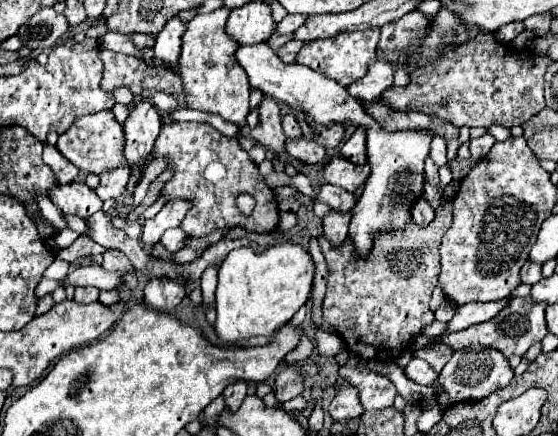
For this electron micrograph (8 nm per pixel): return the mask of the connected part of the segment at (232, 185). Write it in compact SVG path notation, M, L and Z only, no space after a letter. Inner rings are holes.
M164 123L150 163L156 159L168 159L168 167L174 169L174 175L164 183L160 197L166 197L168 201L190 199L192 203L190 213L186 213L180 225L188 237L204 237L218 229L230 229L236 225L256 233L272 233L278 227L280 215L274 191L264 183L258 165L250 161L238 139L224 137L208 123ZM240 193L248 193L256 199L256 209L250 217L244 217L234 207L234 199Z

